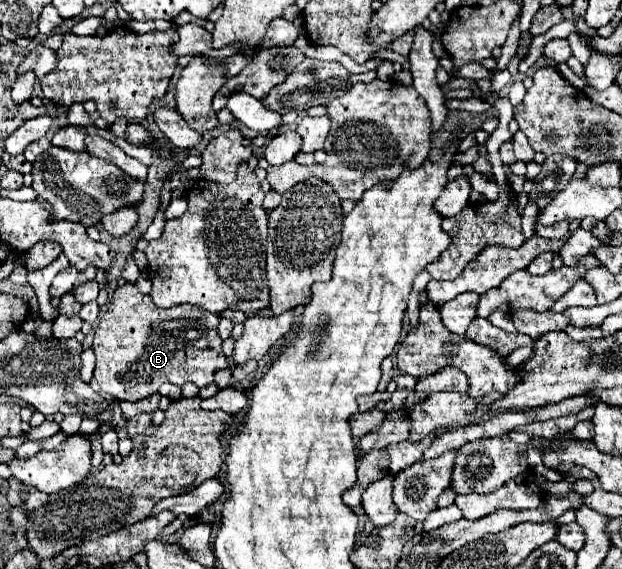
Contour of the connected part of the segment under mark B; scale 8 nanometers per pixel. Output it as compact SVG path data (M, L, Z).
M135 284L119 286L113 294L113 300L99 320L95 328L93 338L93 352L97 356L95 366L95 380L105 388L111 382L139 382L139 384L187 384L193 382L199 388L213 382L213 374L217 370L227 368L227 358L221 352L221 338L217 334L219 316L213 312L207 312L203 308L191 306L191 304L179 304L173 308L157 308L149 294L141 294Z

